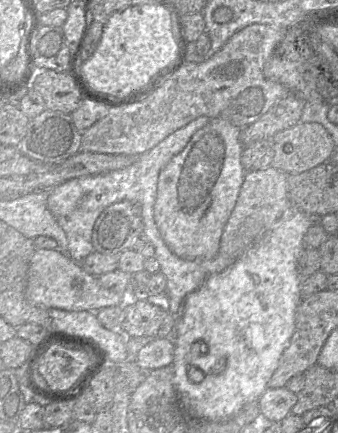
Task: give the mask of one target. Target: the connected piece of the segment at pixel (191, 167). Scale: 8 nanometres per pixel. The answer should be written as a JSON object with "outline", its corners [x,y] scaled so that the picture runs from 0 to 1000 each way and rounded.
{"outline":[[[627,273],[473,395],[456,508],[518,589],[544,598],[627,598],[645,587],[663,524],[728,400],[713,376],[713,303],[675,277]]]}

